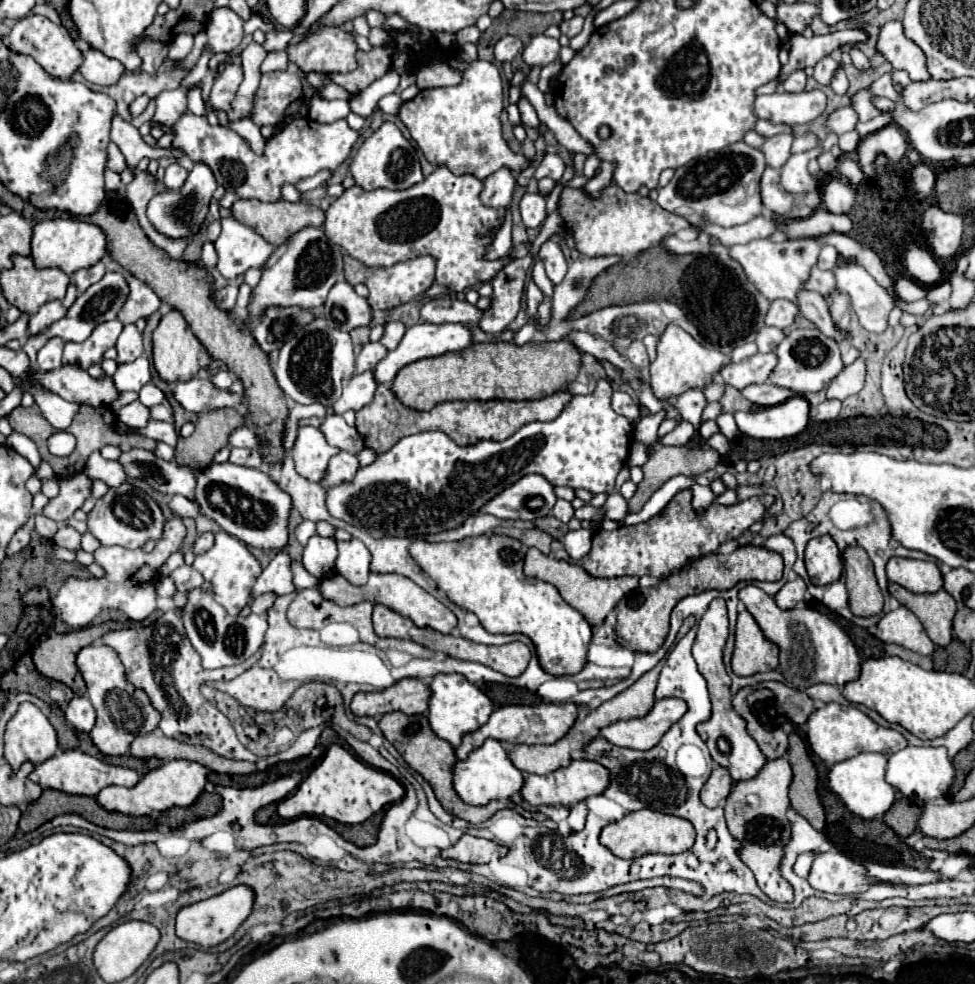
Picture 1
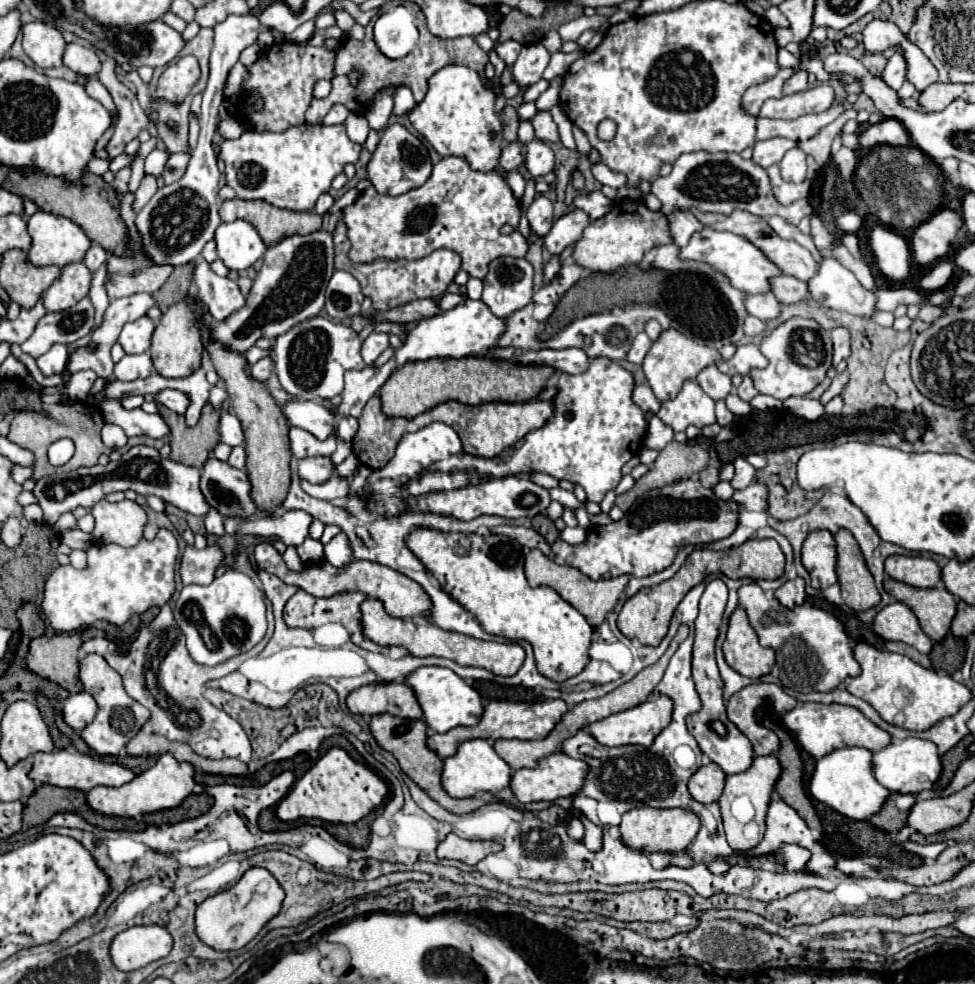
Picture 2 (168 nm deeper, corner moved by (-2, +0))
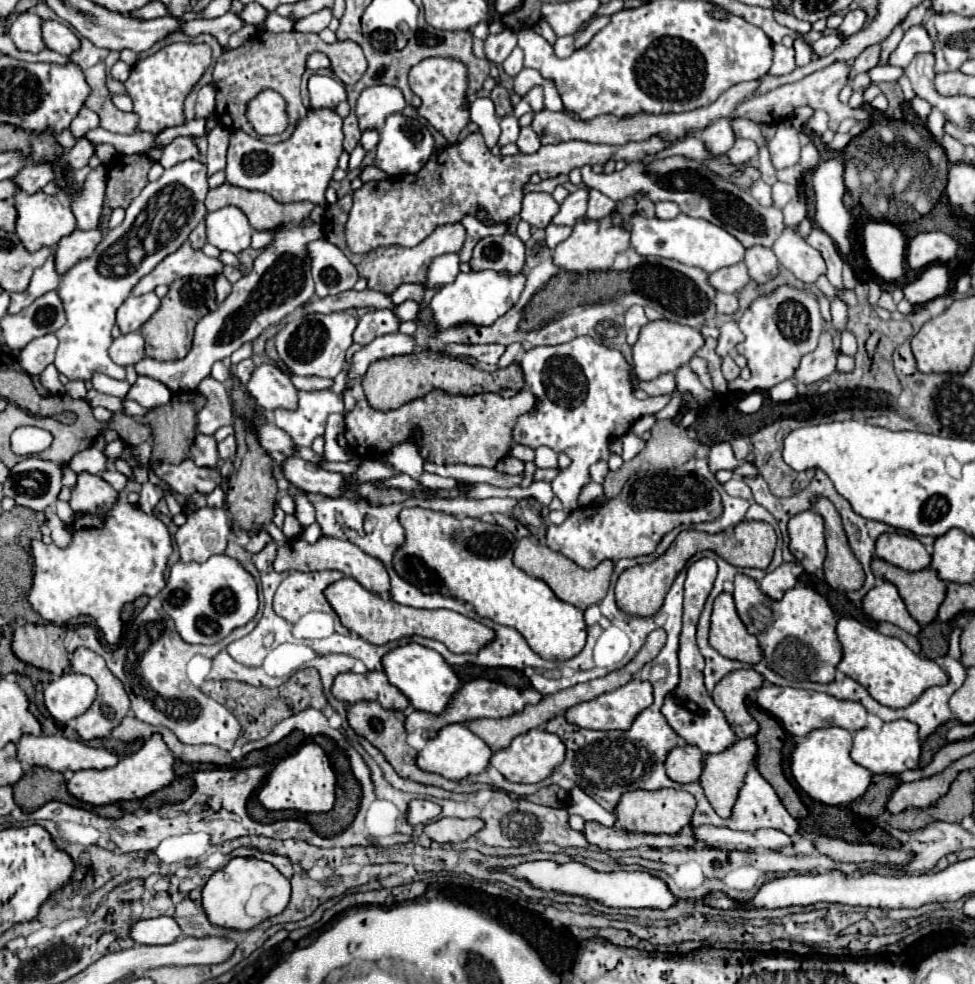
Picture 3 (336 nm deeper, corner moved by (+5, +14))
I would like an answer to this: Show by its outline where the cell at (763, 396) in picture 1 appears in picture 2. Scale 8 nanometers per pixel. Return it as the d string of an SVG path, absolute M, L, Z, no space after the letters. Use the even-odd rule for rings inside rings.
M749 377L743 379L743 383L737 387L737 395L743 399L743 401L751 401L759 391L753 387L753 381Z

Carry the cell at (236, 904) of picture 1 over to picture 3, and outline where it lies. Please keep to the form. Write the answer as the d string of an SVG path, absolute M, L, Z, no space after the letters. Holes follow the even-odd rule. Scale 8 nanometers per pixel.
M234 857L224 869L216 871L202 889L202 909L208 921L234 931L248 931L282 913L288 899L290 881L272 863L256 857Z

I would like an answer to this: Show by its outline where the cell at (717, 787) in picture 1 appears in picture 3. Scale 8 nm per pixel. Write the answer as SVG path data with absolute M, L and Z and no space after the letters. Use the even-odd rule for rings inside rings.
M694 745L676 747L668 755L666 769L668 777L672 777L672 781L676 783L696 783L704 769L704 753L700 753L700 749L696 749Z

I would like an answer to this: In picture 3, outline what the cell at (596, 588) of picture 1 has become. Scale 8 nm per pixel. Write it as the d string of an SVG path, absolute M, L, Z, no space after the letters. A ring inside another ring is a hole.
M528 537L518 541L518 545L514 549L514 565L520 567L530 577L546 581L558 599L562 599L562 601L566 601L582 611L604 599L608 585L610 585L612 569L614 569L614 561L610 561L610 559L602 561L594 569L580 569L574 561L568 561L568 557L564 557L562 553L552 551L546 545L534 545Z

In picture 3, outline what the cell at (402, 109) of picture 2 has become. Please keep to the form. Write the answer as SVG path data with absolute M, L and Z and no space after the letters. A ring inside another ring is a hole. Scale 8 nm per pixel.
M392 85L368 87L358 97L358 105L356 105L358 125L362 131L370 129L370 127L380 129L388 115L398 113L404 107L406 107L406 101L398 87L392 87Z

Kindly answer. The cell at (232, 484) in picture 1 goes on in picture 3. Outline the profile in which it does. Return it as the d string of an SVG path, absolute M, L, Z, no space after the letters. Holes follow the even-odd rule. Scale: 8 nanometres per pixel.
M198 433L192 445L192 461L198 467L218 467L220 457L216 449L216 439L212 435L202 435Z

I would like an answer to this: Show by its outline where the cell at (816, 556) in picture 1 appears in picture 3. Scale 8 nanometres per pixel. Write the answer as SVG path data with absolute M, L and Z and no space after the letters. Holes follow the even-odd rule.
M814 511L798 513L788 521L790 553L802 563L808 573L822 569L826 559L824 521Z

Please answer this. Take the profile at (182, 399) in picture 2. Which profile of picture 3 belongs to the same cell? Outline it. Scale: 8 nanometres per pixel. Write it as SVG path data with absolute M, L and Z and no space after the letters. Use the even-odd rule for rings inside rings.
M138 377L138 381L132 385L128 393L128 399L138 401L146 409L152 409L158 405L166 405L172 399L172 391L168 391L168 387L156 379Z

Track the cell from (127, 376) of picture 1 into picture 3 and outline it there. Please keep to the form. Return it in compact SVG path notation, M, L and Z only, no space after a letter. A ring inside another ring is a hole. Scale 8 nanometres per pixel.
M128 333L114 339L110 345L110 359L116 365L136 365L144 357L144 339L140 333Z

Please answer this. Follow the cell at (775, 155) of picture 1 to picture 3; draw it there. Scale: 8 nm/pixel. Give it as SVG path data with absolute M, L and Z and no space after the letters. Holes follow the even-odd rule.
M736 139L736 145L726 155L730 157L730 161L736 161L736 163L750 161L758 157L758 145L752 139Z

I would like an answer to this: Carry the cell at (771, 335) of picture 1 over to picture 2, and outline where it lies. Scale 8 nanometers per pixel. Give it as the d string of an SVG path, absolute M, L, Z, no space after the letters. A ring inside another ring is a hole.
M749 315L743 323L743 329L745 329L745 335L759 335L765 331L765 323L761 319L755 319Z

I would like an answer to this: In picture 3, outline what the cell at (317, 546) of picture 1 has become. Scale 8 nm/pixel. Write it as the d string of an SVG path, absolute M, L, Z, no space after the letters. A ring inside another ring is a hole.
M286 515L286 521L284 521L282 531L284 531L284 535L286 535L290 541L302 537L302 525L300 525L300 521L298 521L294 515Z

